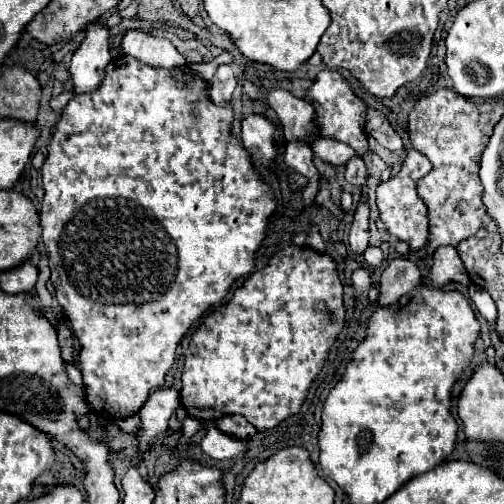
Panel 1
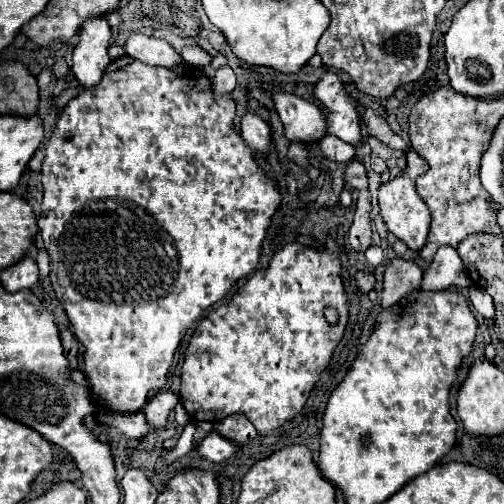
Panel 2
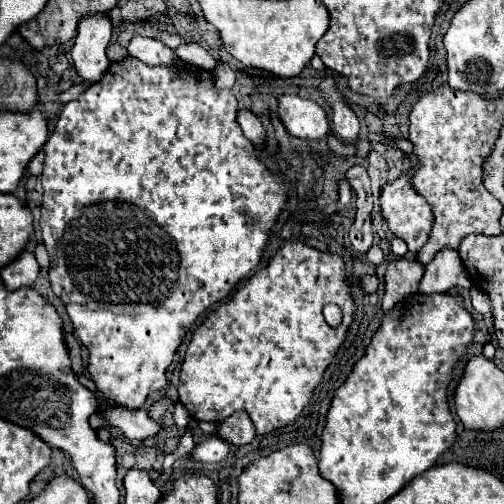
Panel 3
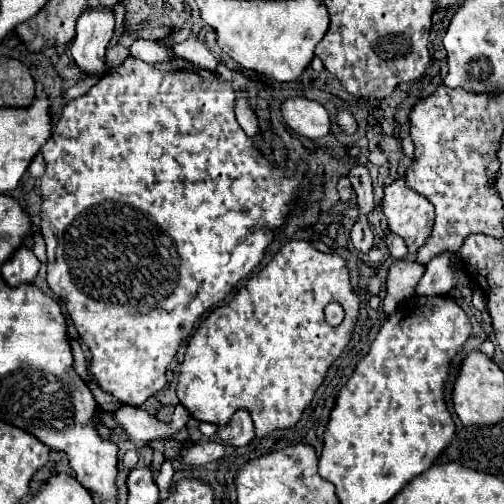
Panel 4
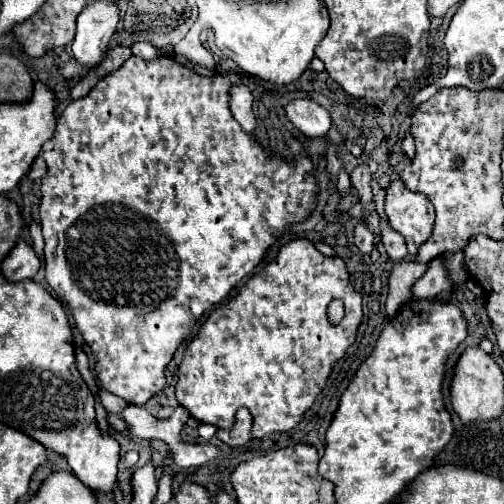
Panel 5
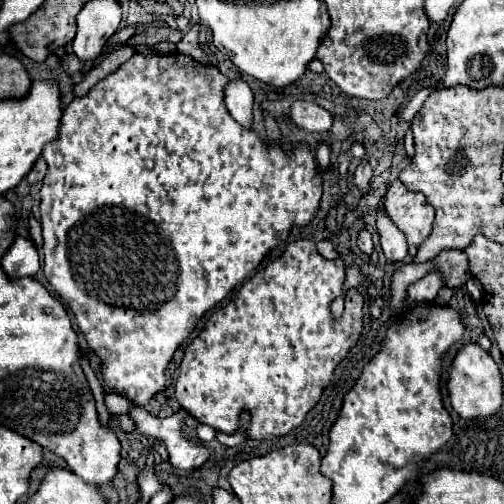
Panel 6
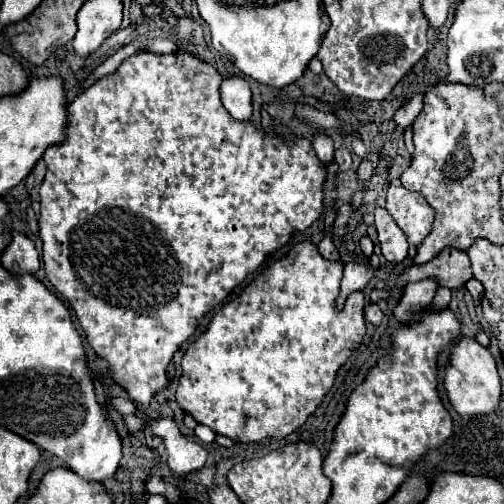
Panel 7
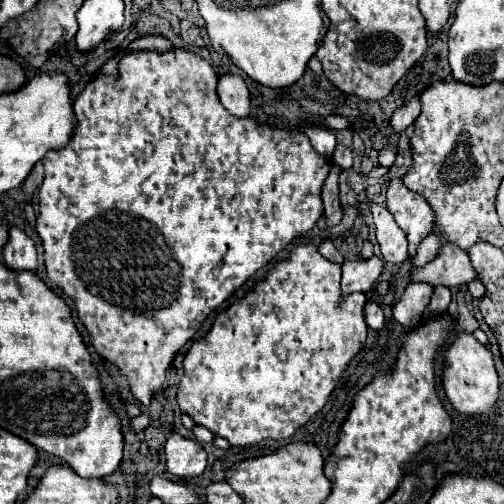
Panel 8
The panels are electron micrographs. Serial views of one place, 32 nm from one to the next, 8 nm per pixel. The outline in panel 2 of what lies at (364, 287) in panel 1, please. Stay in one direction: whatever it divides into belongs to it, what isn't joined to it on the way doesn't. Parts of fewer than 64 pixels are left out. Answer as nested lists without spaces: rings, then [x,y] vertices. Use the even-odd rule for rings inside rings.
[[[359,271],[355,275],[355,280],[357,288],[363,294],[368,294],[371,290],[375,288],[376,280],[373,274],[365,271]]]

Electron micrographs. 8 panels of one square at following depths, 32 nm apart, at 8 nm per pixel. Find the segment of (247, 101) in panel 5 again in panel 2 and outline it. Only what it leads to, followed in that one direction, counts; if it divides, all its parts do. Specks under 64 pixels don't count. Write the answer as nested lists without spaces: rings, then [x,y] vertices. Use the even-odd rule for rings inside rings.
[[[244,114],[242,122],[242,138],[244,142],[258,154],[266,156],[270,150],[270,136],[272,136],[272,128],[256,114]]]

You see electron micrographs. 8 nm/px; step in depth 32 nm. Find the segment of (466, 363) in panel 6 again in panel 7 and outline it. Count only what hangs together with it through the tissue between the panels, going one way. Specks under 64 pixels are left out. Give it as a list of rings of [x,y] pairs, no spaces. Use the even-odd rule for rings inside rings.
[[[462,338],[450,356],[450,366],[446,368],[444,386],[452,408],[460,416],[470,414],[490,414],[500,406],[500,376],[496,362],[488,348],[482,348],[474,338]]]

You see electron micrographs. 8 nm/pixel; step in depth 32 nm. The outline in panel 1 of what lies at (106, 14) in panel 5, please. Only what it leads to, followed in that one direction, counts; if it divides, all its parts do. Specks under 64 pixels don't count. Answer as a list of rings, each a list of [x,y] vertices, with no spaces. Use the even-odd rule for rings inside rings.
[[[88,24],[86,40],[74,52],[70,62],[70,76],[74,84],[74,94],[88,94],[100,86],[104,80],[104,68],[110,62],[108,48],[108,28],[100,24]]]

